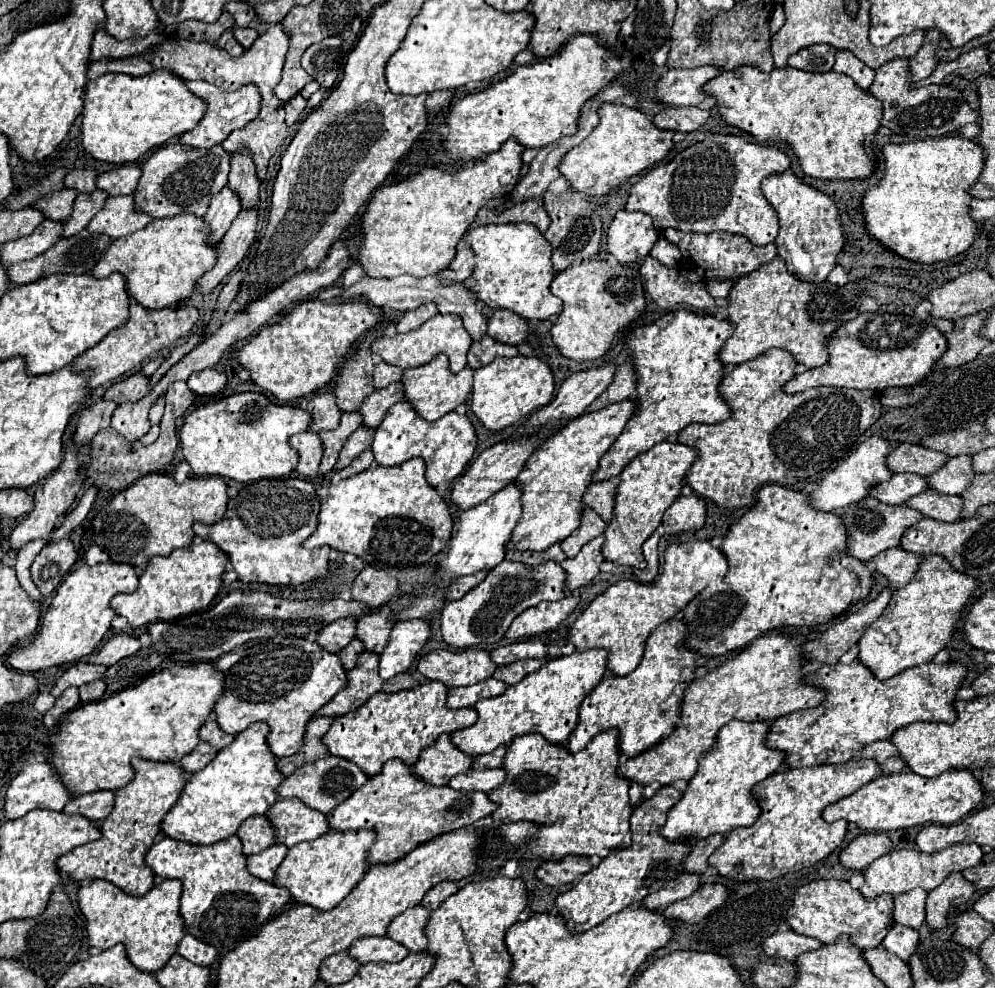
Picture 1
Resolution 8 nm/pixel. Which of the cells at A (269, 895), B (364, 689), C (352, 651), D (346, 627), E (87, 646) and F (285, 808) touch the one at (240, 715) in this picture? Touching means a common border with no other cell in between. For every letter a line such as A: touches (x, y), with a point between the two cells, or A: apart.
A: apart
B: touches (333, 696)
C: touches (341, 663)
D: touches (323, 648)
E: apart
F: apart

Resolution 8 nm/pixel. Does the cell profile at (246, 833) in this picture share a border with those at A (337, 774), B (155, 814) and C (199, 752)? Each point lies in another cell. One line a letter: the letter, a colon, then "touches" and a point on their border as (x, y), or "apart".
A: apart
B: apart
C: apart

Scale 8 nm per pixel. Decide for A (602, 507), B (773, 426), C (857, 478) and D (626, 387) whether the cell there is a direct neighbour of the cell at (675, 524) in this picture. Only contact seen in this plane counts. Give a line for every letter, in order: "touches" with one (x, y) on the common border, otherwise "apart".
A: apart
B: touches (700, 496)
C: apart
D: apart

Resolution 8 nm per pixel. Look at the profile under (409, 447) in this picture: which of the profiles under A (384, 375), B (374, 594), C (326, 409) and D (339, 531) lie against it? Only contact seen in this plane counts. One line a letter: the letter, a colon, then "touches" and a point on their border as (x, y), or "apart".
A: apart
B: apart
C: apart
D: touches (405, 462)

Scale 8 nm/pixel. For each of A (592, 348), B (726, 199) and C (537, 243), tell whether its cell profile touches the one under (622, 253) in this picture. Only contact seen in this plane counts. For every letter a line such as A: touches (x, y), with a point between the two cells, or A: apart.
A: touches (620, 262)
B: touches (646, 214)
C: apart

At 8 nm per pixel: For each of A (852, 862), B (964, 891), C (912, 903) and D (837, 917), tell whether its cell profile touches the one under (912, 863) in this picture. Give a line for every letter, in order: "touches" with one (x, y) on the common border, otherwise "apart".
A: touches (878, 858)
B: touches (944, 879)
C: touches (911, 890)
D: touches (875, 896)

